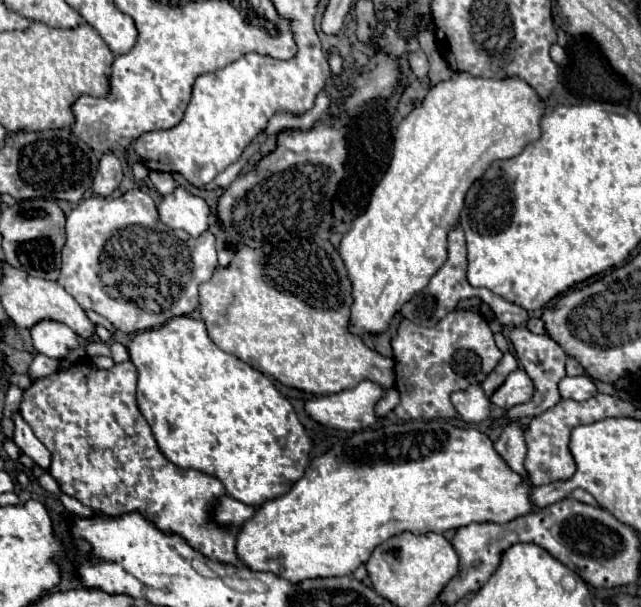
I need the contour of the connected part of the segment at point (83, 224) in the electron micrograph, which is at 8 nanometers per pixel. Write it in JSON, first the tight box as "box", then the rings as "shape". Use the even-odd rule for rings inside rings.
{"box":[57,188,217,334],"shape":[[[135,188],[127,190],[119,198],[91,196],[81,200],[79,206],[67,216],[67,242],[63,246],[61,260],[63,264],[57,284],[63,286],[83,310],[93,310],[107,318],[117,330],[135,334],[159,328],[175,316],[187,316],[199,306],[197,288],[213,276],[213,270],[217,268],[217,250],[211,232],[191,238],[183,230],[167,228],[161,220],[155,222],[153,198]],[[125,280],[133,286],[135,296],[125,296]]]}

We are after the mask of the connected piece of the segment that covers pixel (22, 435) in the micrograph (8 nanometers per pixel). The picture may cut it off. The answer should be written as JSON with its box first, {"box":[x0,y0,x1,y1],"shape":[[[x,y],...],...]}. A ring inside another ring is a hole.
{"box":[13,414,51,472],"shape":[[[15,414],[13,420],[15,420],[13,442],[23,450],[23,454],[31,456],[47,472],[51,468],[51,452],[37,440],[37,436],[29,428],[29,424],[19,414]]]}

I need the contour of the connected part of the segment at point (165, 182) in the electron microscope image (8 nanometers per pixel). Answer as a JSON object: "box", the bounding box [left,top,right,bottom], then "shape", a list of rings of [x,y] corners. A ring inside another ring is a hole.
{"box":[151,172,177,196],"shape":[[[151,172],[151,182],[155,184],[155,188],[165,196],[165,194],[171,194],[175,188],[177,188],[177,184],[175,184],[175,180],[171,178],[171,174],[159,174],[159,172]]]}

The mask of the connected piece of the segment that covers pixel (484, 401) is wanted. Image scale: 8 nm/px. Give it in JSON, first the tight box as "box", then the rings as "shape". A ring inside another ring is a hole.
{"box":[451,386,491,424],"shape":[[[469,386],[465,390],[455,392],[451,396],[451,402],[465,422],[477,424],[477,422],[483,422],[489,418],[491,402],[485,396],[485,392],[481,390],[481,386]]]}

